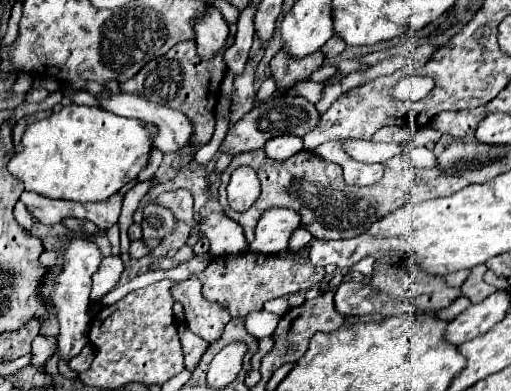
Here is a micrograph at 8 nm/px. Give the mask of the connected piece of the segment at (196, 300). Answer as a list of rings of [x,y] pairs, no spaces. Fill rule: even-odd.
[[[187,279],[171,289],[173,299],[179,301],[185,309],[185,321],[187,327],[203,337],[205,341],[219,339],[223,327],[231,321],[231,315],[227,309],[221,309],[217,303],[209,303],[201,295],[201,281],[199,279]]]

